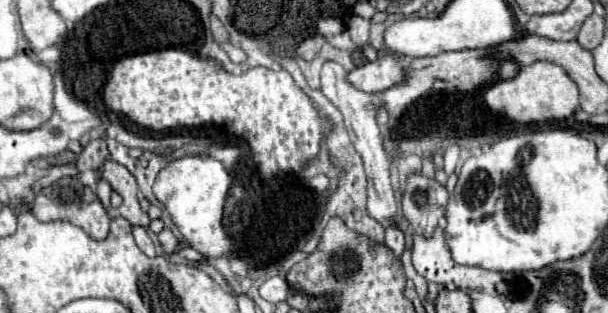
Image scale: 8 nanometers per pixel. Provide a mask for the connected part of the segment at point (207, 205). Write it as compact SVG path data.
M184 156L168 162L156 176L152 186L154 196L164 204L172 222L178 226L182 236L204 256L230 256L232 240L222 226L224 202L230 188L230 176L226 168L208 156Z

